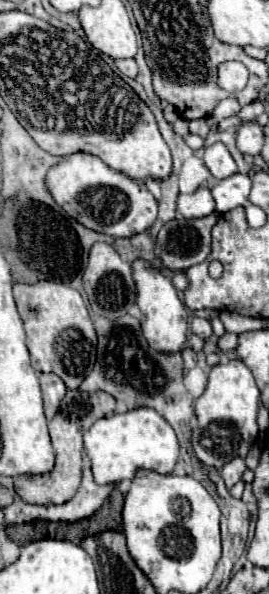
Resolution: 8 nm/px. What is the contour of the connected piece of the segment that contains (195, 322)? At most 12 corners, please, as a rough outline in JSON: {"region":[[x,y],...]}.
{"region":[[192,318],[190,330],[200,338],[212,336],[212,326],[204,318]]}

